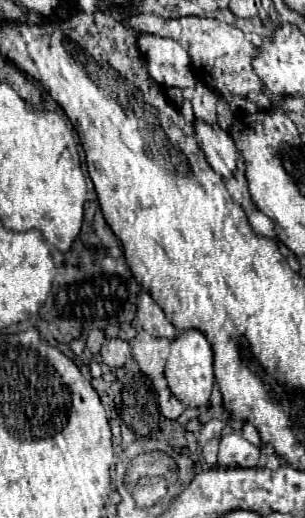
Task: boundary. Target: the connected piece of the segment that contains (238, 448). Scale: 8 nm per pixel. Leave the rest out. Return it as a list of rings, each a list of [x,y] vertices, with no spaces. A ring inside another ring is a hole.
[[[229,431],[219,437],[219,465],[223,467],[255,467],[259,461],[259,447],[249,443],[241,431]]]

